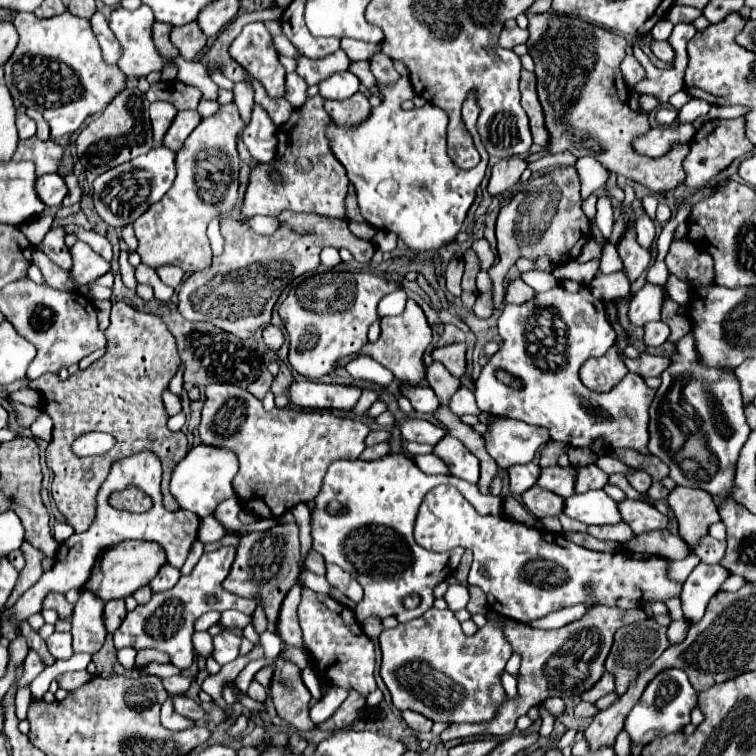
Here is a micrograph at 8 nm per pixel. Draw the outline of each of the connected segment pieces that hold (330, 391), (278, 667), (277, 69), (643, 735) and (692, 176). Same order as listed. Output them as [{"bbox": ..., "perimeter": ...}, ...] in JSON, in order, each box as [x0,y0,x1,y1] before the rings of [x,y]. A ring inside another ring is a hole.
[{"bbox":[290,380,360,410],"perimeter":[[[300,380],[290,386],[290,402],[300,408],[332,408],[332,410],[352,410],[360,400],[360,386],[342,386],[342,384],[322,384],[312,380]]]},{"bbox":[270,658,314,732],"perimeter":[[[276,658],[270,698],[282,720],[302,732],[314,728],[312,720],[308,718],[310,692],[302,682],[302,670],[294,662],[286,658]]]},{"bbox":[230,22,286,98],"perimeter":[[[264,22],[246,24],[230,46],[230,56],[248,72],[244,82],[260,82],[270,98],[284,98],[286,70],[280,64],[280,54],[274,48],[272,34]]]},{"bbox":[626,668,696,746],"perimeter":[[[668,668],[662,670],[644,690],[642,698],[638,704],[632,708],[628,714],[626,730],[630,734],[632,742],[642,742],[644,746],[652,742],[658,736],[670,734],[670,732],[680,732],[682,726],[690,722],[690,710],[696,706],[696,690],[688,682],[688,676],[680,668]]]},{"bbox":[684,118,754,188],"perimeter":[[[732,118],[732,120],[708,120],[692,138],[690,154],[684,160],[686,180],[684,184],[690,188],[700,188],[708,184],[718,172],[722,172],[726,166],[730,166],[736,158],[748,154],[754,148],[752,142],[744,136],[744,118]]]}]

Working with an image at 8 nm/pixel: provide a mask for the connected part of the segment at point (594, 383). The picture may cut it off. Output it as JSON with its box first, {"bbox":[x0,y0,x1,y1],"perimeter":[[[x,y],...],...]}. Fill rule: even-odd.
{"bbox":[580,346,628,392],"perimeter":[[[614,346],[604,356],[584,362],[580,368],[582,384],[594,392],[610,392],[626,374],[628,368],[620,362]]]}

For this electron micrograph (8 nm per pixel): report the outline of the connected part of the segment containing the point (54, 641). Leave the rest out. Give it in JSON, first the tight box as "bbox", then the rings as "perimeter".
{"bbox":[46,632,72,660],"perimeter":[[[54,632],[46,646],[56,660],[68,660],[72,656],[72,634],[70,632]]]}

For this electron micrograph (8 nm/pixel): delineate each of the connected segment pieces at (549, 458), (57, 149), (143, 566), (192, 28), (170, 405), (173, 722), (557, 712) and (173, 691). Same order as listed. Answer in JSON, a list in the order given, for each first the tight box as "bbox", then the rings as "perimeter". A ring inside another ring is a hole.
[{"bbox":[540,440,568,466],"perimeter":[[[550,440],[548,444],[544,444],[544,448],[540,452],[540,466],[556,466],[558,456],[564,454],[566,450],[568,450],[568,446],[564,446],[564,442]]]},{"bbox":[14,136,62,176],"perimeter":[[[36,136],[18,142],[14,160],[30,160],[36,166],[36,176],[56,172],[58,160],[62,156],[62,146],[52,140],[38,140]]]},{"bbox":[84,540,166,602],"perimeter":[[[124,540],[124,542],[118,542],[118,544],[110,546],[108,550],[102,552],[102,556],[94,564],[92,574],[86,580],[84,588],[88,592],[92,592],[96,598],[100,598],[102,602],[116,600],[116,598],[126,598],[126,596],[134,594],[140,586],[148,584],[158,574],[158,568],[162,564],[166,564],[166,554],[154,542]]]},{"bbox":[170,22,206,60],"perimeter":[[[190,22],[190,24],[184,24],[184,26],[176,26],[172,28],[172,34],[170,34],[170,40],[172,44],[180,50],[180,54],[188,60],[194,60],[196,54],[204,48],[206,44],[206,36],[204,32],[200,30],[198,22]]]},{"bbox":[164,392,182,416],"perimeter":[[[164,392],[164,408],[166,408],[166,414],[168,416],[176,416],[176,414],[180,414],[182,412],[182,406],[180,406],[180,398],[178,396],[174,396],[172,392]]]},{"bbox":[162,698,194,730],"perimeter":[[[170,698],[164,702],[164,706],[162,706],[162,726],[164,728],[168,728],[168,730],[186,730],[186,728],[192,728],[194,726],[194,722],[192,720],[188,720],[188,718],[184,718],[184,716],[180,716],[180,714],[176,714],[174,710],[172,710],[172,702],[170,702]]]},{"bbox":[542,697,565,718],"perimeter":[[[560,697],[548,698],[542,703],[555,718],[562,716],[565,712],[565,704]]]},{"bbox":[164,676,194,696],"perimeter":[[[172,676],[172,678],[164,678],[164,688],[168,690],[170,696],[184,696],[188,692],[188,688],[192,686],[194,678],[192,676]]]}]

